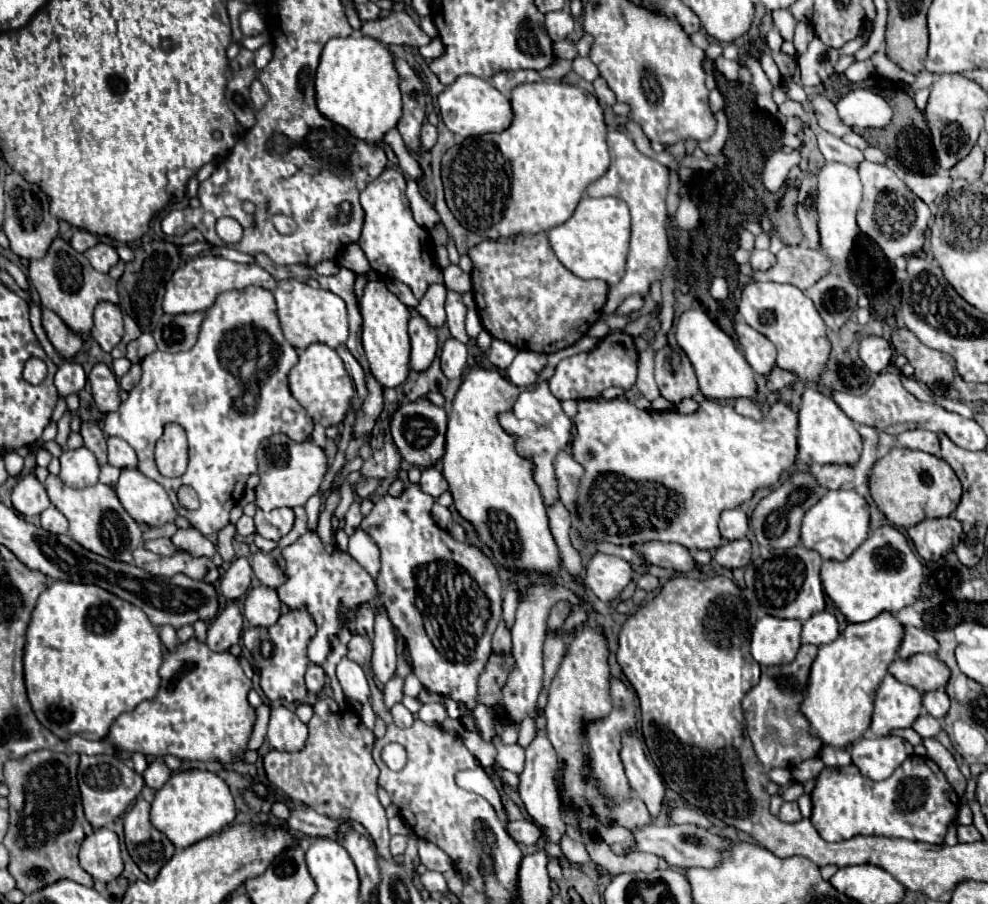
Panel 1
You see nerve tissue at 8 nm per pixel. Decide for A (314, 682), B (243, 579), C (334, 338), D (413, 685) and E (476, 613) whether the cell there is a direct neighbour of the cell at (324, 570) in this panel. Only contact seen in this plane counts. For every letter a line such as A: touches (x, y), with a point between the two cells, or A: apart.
A: touches (315, 664)
B: apart
C: apart
D: apart
E: touches (377, 587)

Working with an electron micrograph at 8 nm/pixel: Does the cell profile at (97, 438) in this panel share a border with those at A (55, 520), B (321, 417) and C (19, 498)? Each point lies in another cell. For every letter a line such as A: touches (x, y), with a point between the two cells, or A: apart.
A: apart
B: apart
C: apart

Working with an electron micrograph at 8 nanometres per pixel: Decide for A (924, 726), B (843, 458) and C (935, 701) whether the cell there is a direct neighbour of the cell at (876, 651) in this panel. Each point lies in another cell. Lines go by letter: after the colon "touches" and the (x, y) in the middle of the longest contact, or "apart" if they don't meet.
A: apart
B: apart
C: apart

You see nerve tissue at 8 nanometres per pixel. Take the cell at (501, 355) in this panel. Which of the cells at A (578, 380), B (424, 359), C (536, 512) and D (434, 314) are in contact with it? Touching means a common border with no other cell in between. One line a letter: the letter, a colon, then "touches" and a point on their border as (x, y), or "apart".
A: apart
B: apart
C: touches (497, 370)
D: apart

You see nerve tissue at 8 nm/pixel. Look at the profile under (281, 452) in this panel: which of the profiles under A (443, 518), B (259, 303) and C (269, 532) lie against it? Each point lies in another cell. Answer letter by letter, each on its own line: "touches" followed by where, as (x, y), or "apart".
A: apart
B: touches (270, 436)
C: touches (275, 508)

